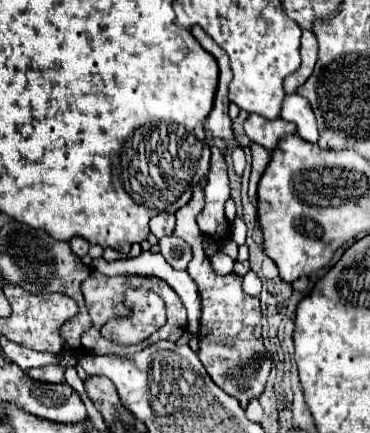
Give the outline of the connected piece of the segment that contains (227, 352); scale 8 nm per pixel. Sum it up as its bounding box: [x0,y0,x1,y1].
[173,184,270,408]

